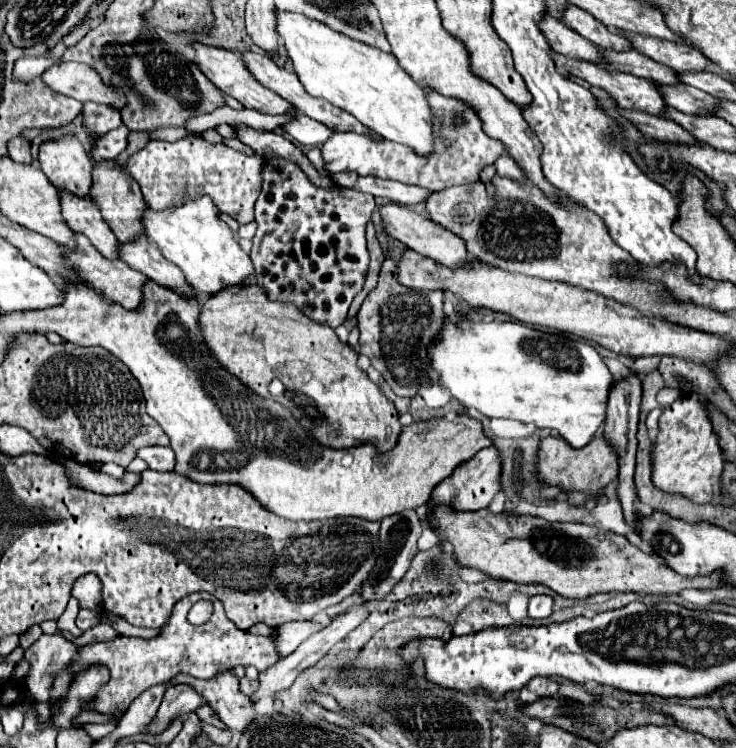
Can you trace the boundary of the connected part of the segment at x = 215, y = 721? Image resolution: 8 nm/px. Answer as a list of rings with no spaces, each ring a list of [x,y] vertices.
[[[205,703],[203,707],[199,707],[195,713],[199,715],[199,719],[203,719],[203,723],[209,723],[209,725],[215,725],[215,727],[219,727],[219,729],[225,729],[223,723],[221,723],[221,719],[213,713],[213,709],[211,709],[207,703]]]

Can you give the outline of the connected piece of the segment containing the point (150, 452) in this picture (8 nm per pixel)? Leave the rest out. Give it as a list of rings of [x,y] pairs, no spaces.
[[[141,447],[137,449],[137,457],[141,457],[153,471],[173,471],[175,467],[175,453],[171,451],[171,447]]]

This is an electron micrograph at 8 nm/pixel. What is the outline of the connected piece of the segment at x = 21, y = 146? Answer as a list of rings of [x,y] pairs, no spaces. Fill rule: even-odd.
[[[16,137],[8,144],[9,155],[14,161],[17,161],[17,163],[30,164],[32,161],[30,146],[28,140]]]

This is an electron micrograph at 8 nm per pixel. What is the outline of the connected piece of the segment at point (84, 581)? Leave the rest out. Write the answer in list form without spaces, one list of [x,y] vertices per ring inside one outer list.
[[[93,573],[83,575],[73,585],[73,597],[79,601],[81,607],[87,607],[91,611],[101,613],[103,609],[103,597],[101,596],[101,581]]]

